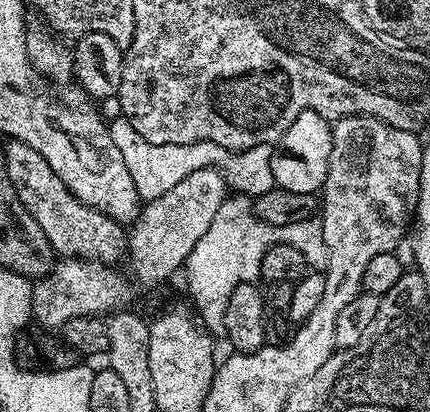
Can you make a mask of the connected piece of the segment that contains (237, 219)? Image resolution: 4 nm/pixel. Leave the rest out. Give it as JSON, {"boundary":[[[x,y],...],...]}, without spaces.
{"boundary":[[[231,195],[221,203],[221,211],[217,211],[217,219],[213,219],[211,232],[201,235],[197,239],[197,247],[187,256],[185,274],[187,273],[187,289],[195,300],[194,312],[204,329],[211,334],[212,338],[226,338],[225,331],[225,307],[229,307],[229,295],[238,285],[249,285],[260,280],[259,272],[261,263],[269,251],[271,245],[276,244],[277,229],[267,225],[260,217],[256,216],[253,201],[250,196]]]}

